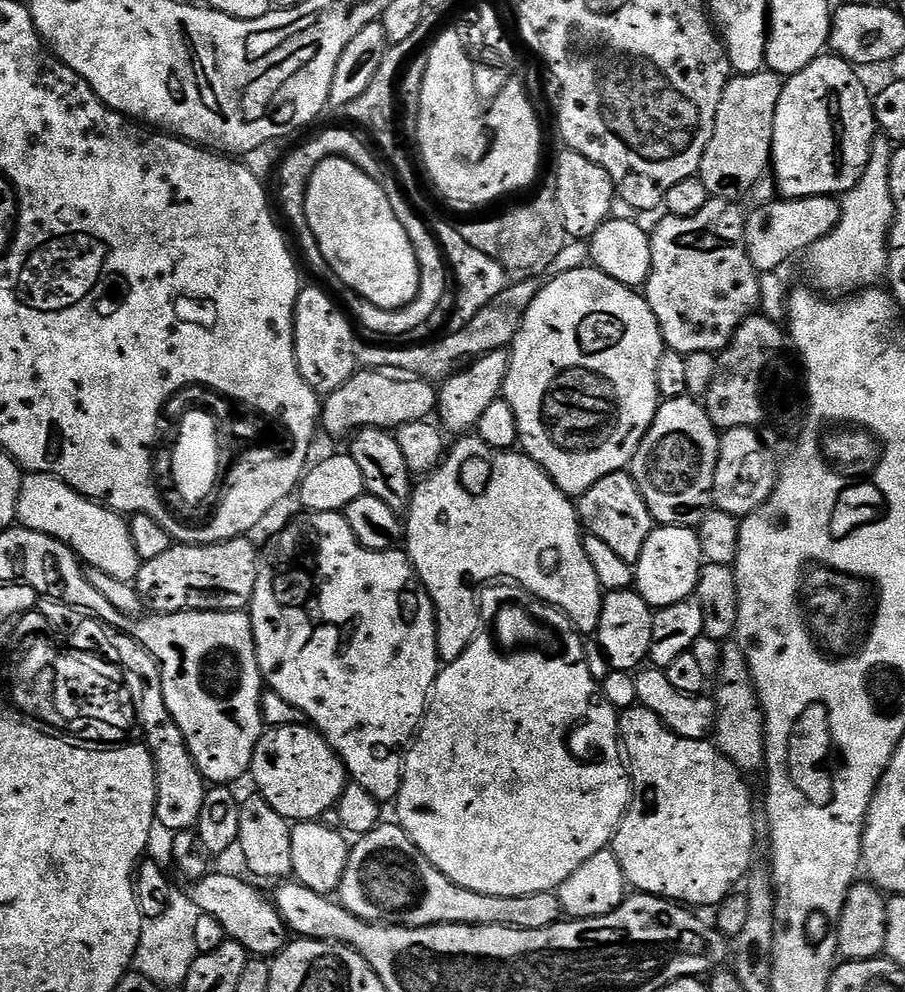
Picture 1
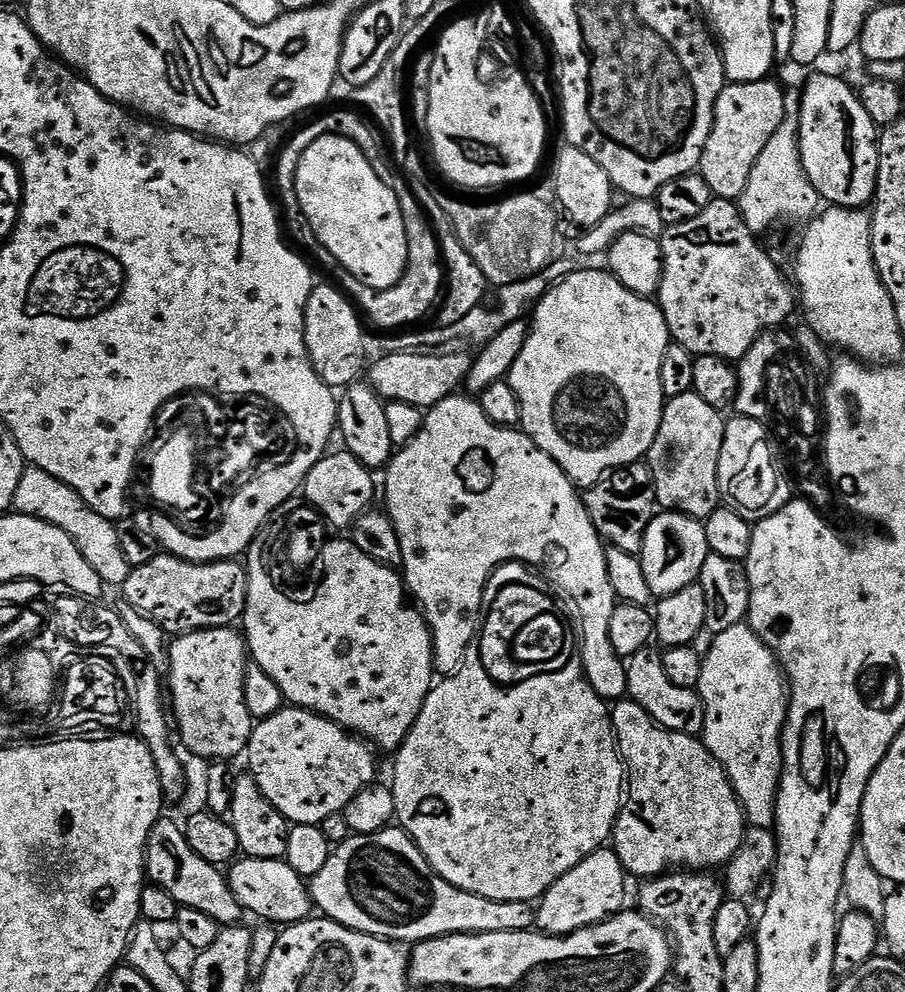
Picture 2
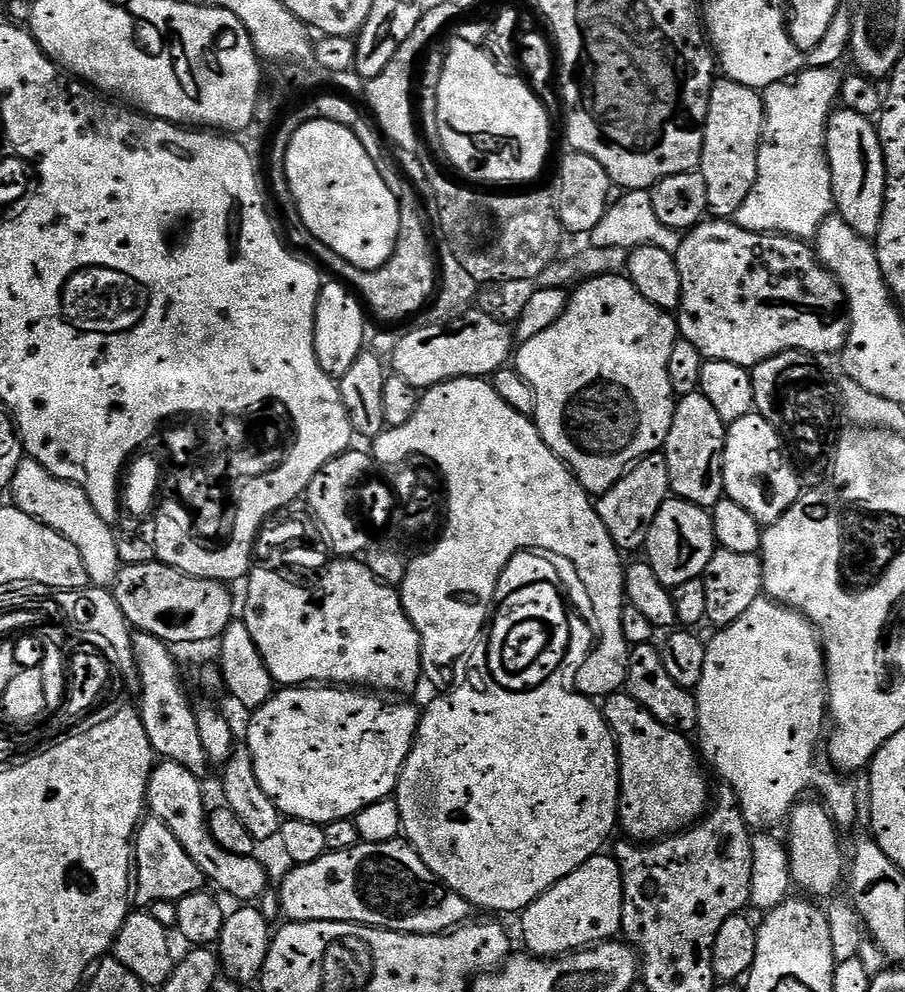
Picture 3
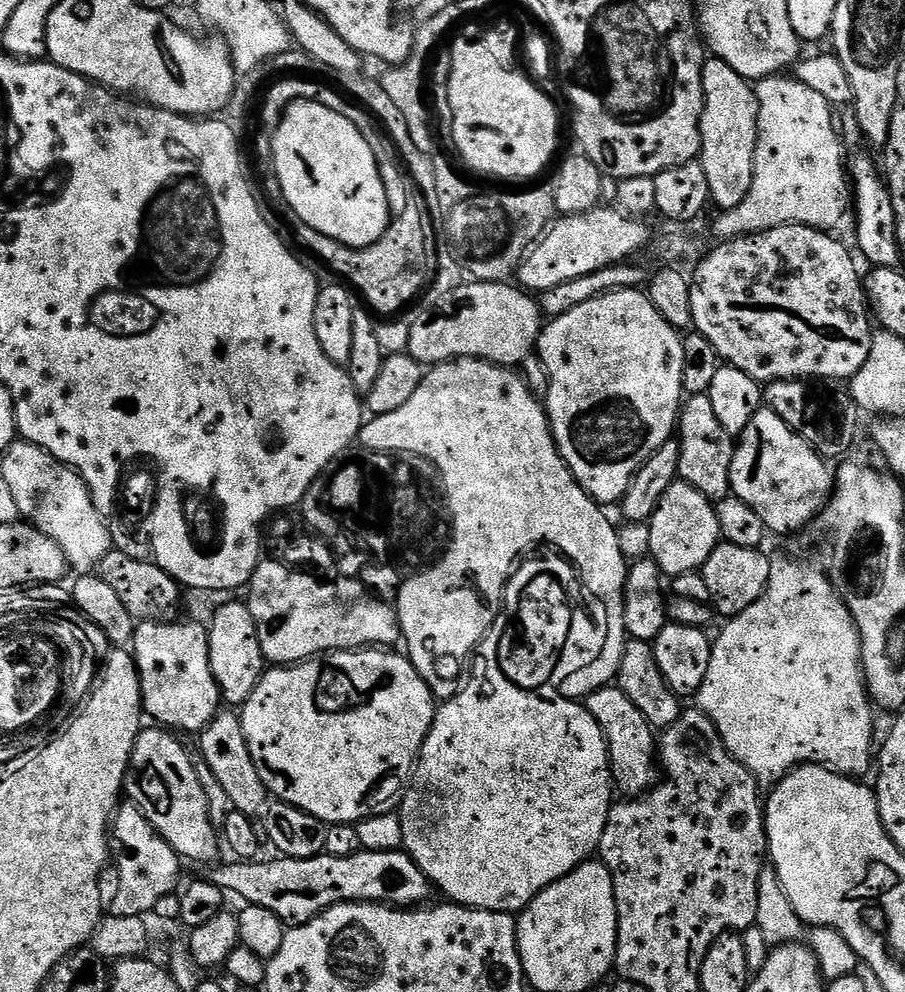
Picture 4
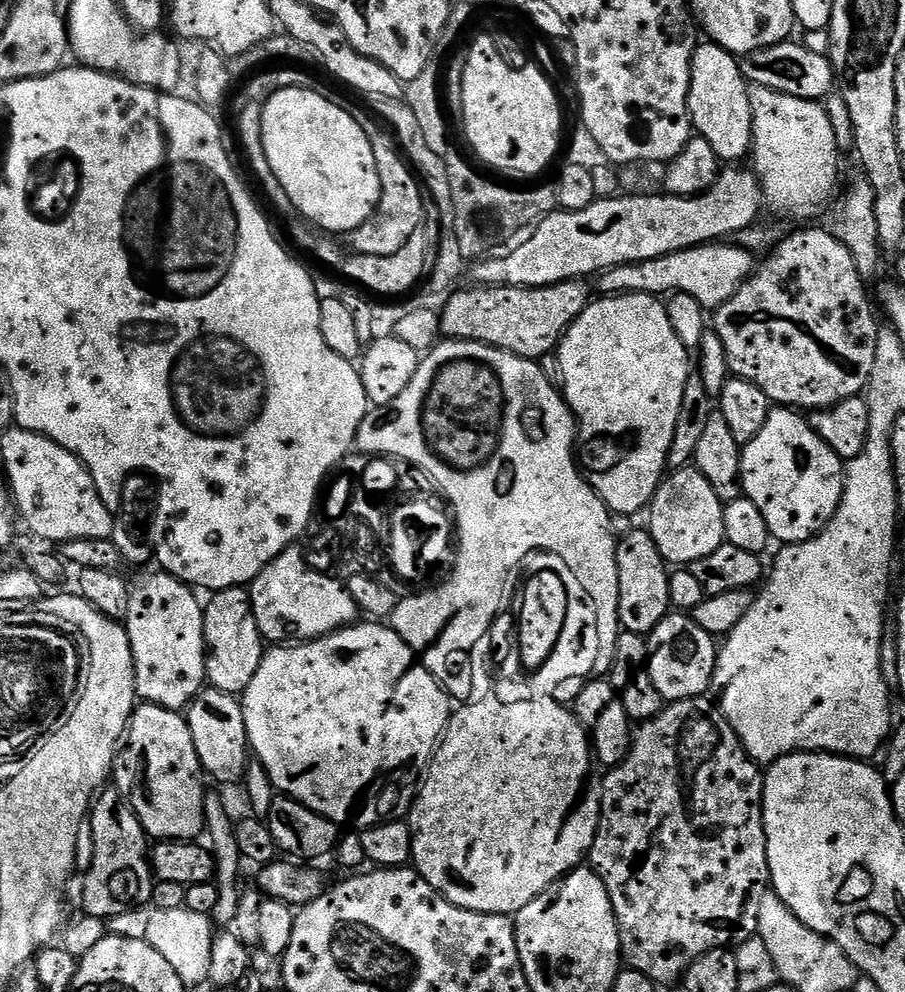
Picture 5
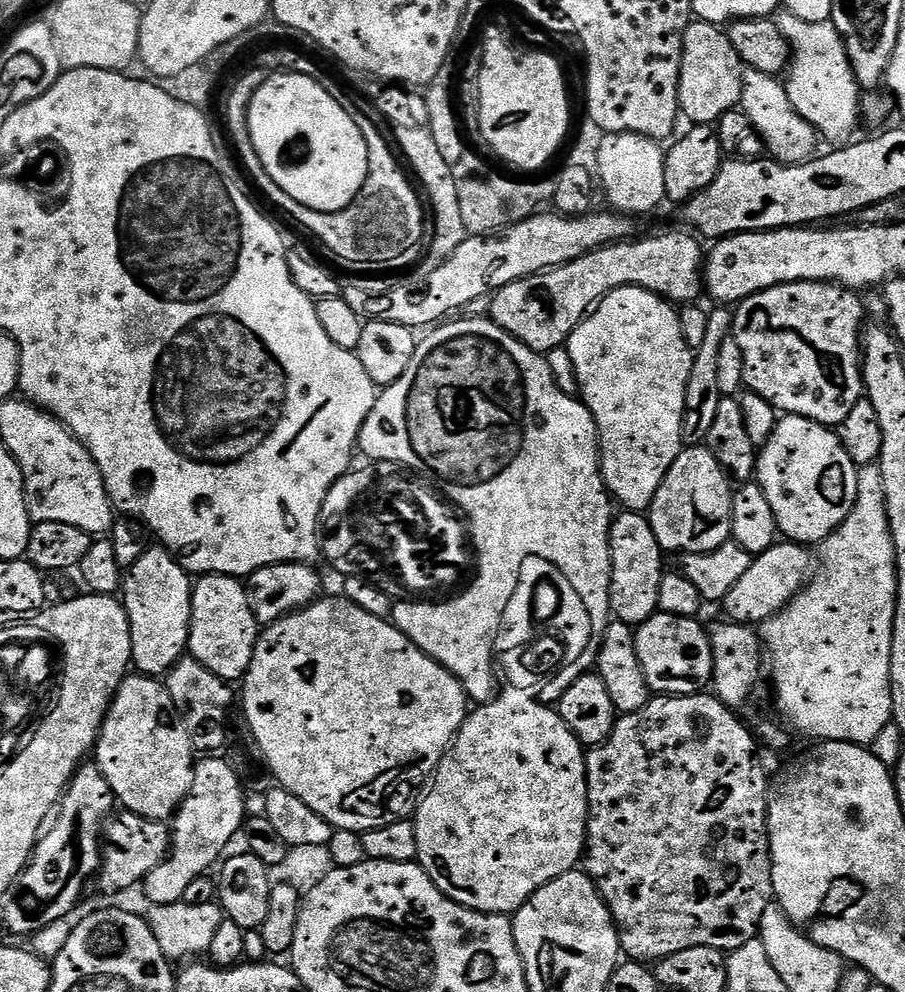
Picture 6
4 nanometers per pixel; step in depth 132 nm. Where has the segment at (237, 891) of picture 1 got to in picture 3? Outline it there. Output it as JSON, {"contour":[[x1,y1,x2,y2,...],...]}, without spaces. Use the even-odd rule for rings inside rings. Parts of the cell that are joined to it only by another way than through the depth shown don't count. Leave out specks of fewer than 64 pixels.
{"contour":[[149,815,141,820,139,828,134,837,134,900,140,906,150,906,155,900,178,901,186,898,190,894,201,891,205,887,206,881,202,870,194,863,194,858,182,850,182,842,170,834,170,826,162,823,157,816]]}

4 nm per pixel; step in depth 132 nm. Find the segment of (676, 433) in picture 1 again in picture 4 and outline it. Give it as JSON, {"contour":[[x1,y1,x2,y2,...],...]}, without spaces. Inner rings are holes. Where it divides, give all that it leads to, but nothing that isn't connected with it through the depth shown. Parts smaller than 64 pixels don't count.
{"contour":[[708,395,688,396,683,401,678,417,678,439,680,442,679,479,685,480,694,490,713,502,725,500,732,491,732,454,734,437,722,430,714,414]]}

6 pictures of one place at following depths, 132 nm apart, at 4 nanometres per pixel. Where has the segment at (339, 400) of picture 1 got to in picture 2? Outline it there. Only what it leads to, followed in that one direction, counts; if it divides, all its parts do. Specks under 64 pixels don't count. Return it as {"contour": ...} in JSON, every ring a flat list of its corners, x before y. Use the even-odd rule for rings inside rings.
{"contour":[[425,350,381,355,376,361,377,364,370,368,370,383,381,400,397,400,427,410,453,395,459,389,456,387,465,383,468,371,472,368,473,357,464,350]]}

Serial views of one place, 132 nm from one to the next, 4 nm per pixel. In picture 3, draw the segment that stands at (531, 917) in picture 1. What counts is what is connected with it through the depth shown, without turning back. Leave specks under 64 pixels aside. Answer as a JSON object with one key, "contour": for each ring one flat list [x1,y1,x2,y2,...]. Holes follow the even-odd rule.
{"contour":[[403,839,391,840,390,842,374,842,373,844,365,844,359,842,350,849,344,849,341,852,325,852,322,858,318,858,309,864,297,864,284,876,284,881,278,885,280,894,280,907,283,915,289,921,299,922,302,920,333,920,334,922,342,922,343,924,364,924,367,928,385,928,391,932,405,932,406,934,414,934,415,936,434,936,438,932,450,932,454,928,460,927,469,919,468,916,474,912,473,905,469,904,466,898,462,898,462,894,452,891,451,888,440,883,432,871,426,866,426,862,422,862,422,858,416,852,411,844]]}

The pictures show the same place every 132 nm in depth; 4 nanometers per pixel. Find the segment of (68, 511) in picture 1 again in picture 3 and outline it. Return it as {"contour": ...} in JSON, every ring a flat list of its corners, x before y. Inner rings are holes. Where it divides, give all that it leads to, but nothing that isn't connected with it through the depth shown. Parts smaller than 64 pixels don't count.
{"contour":[[31,458,21,460,10,485,11,503,42,522,50,530,62,534,86,562,88,583,94,588,111,589,121,570,118,542,113,525,107,524,94,510,90,498,76,484,60,480,50,474,40,463]]}

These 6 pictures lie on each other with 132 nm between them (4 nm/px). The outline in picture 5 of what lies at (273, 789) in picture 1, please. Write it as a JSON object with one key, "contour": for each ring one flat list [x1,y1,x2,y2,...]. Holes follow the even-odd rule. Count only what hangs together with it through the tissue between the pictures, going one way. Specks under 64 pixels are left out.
{"contour":[[357,622,349,624,346,628,339,628,329,636,320,636,316,640,296,642,291,646,269,647,258,666,258,674,254,674,250,686,242,693,242,703,251,751,255,759,256,756,260,759,257,760,259,767,268,772,273,789,306,805,319,816,333,820,337,826,351,826,356,830,373,828,392,817,407,817,416,798,418,785,428,765,432,763,432,754,437,744,444,739,444,732,448,729,448,721,452,719,454,711,454,701,448,691,424,669,423,664,418,662,418,657,407,640,403,640,384,622]]}

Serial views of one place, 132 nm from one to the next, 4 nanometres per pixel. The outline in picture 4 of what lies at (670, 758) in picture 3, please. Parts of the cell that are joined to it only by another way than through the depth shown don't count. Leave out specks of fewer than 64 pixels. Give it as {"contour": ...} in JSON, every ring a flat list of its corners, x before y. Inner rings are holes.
{"contour":[[609,686,594,690,586,698,588,713,598,722,598,726,604,731,604,737,608,743,608,757,612,763,612,782,617,789,624,791,623,795,635,798,648,791,658,780,658,736,652,725,642,718,642,710,626,698,626,694,618,686]]}

